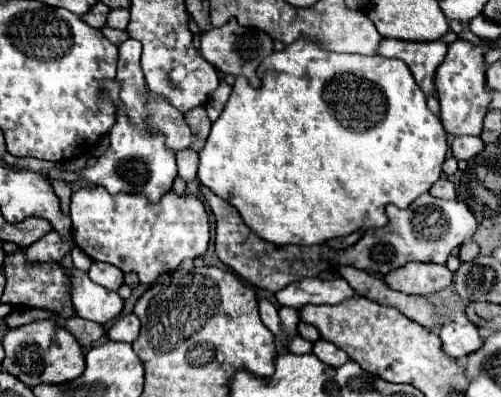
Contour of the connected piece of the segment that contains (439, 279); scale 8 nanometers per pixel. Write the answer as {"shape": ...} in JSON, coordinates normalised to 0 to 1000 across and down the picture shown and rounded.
{"shape":[[[814,662],[798,678],[782,678],[766,698],[770,718],[790,733],[806,733],[818,743],[858,743],[882,733],[902,713],[906,688],[894,683],[890,668],[846,668],[846,662]]]}

